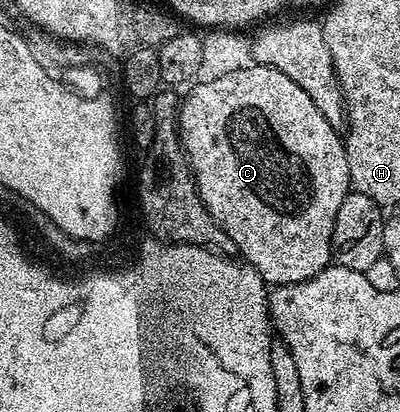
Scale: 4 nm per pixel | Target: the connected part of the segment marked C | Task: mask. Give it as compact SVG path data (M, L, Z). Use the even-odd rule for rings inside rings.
M252 64L241 71L221 75L215 80L198 81L193 88L194 90L186 98L180 99L177 128L181 146L185 150L185 158L189 162L189 169L193 172L197 191L207 212L215 220L215 224L219 224L219 228L223 228L225 235L237 246L237 254L252 266L255 272L259 272L259 276L270 287L306 282L311 280L311 276L326 270L333 262L335 216L339 216L339 204L343 204L343 200L351 193L349 173L347 172L347 152L338 127L327 121L323 112L319 112L319 108L315 108L311 96L307 96L307 92L303 92L303 88L299 88L299 84L295 84L287 76L283 76L283 72L270 66Z

